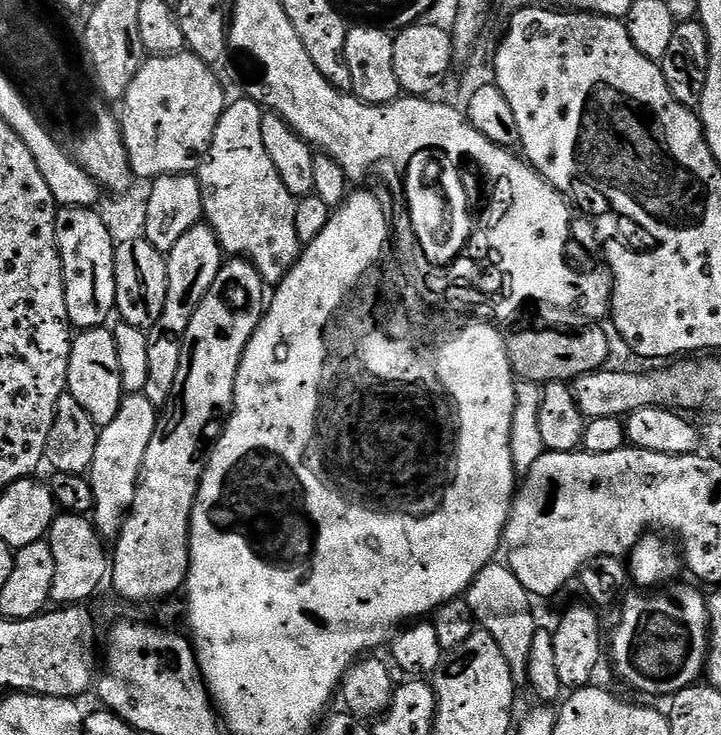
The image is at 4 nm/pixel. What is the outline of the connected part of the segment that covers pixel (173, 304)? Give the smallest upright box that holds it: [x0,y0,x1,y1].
[159,222,222,338]

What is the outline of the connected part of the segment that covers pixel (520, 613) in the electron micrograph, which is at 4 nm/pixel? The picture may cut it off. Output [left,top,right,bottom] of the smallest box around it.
[466,562,538,686]

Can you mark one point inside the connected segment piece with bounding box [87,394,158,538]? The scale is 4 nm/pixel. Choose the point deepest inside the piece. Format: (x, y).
(118, 459)

